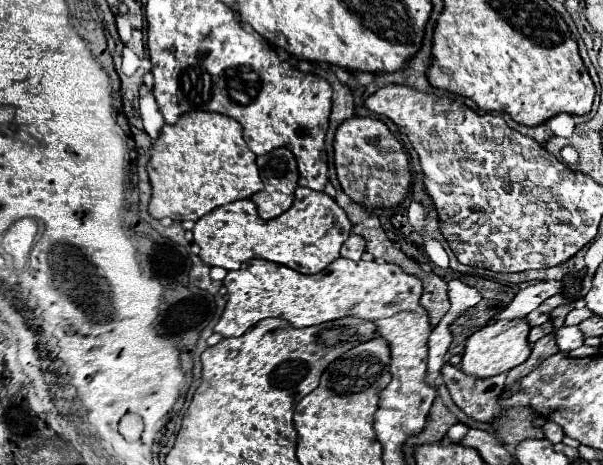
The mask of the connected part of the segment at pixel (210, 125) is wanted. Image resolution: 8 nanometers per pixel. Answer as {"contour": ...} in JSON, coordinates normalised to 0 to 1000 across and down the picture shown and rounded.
{"contour":[[[312,239],[295,256],[295,265],[269,273],[262,303],[255,308],[255,329],[245,346],[245,376],[252,398],[252,428],[245,454],[255,471],[282,467],[289,475],[328,475],[352,449],[395,428],[411,428],[434,406],[425,333],[411,320],[401,295],[398,265],[385,252],[345,239]]]}

